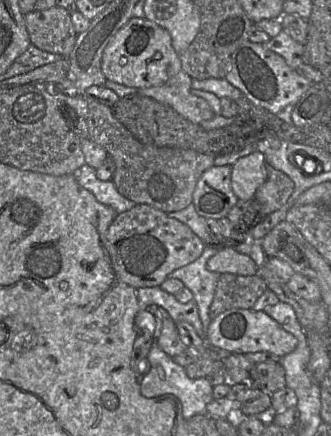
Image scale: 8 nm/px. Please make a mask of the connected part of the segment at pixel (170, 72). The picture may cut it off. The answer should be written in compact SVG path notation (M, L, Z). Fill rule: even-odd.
M131 18L106 46L101 60L106 80L136 89L160 86L182 71L168 31L147 20Z

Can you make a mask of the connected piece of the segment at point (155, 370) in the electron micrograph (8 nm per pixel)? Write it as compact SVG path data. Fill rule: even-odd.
M156 343L150 349L147 360L150 363L150 370L139 380L140 393L146 398L155 398L163 395L174 395L181 403L182 416L185 420L197 414L206 414L206 406L212 400L213 386L207 378L191 379L187 376L184 367L177 364L173 358L168 356Z

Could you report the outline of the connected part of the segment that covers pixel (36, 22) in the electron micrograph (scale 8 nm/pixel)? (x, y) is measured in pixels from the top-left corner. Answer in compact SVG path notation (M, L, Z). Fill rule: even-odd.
M56 5L25 15L30 42L36 48L67 58L76 42L71 13Z

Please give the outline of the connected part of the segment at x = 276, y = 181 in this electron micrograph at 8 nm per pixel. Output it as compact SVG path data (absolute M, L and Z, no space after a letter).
M266 162L266 179L256 191L262 218L286 204L294 191L294 182L284 172Z

